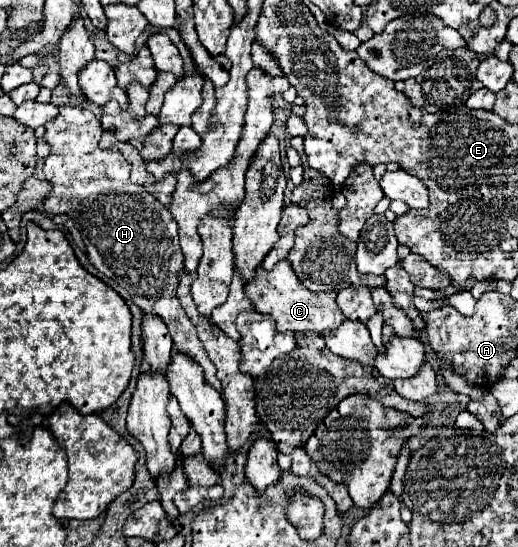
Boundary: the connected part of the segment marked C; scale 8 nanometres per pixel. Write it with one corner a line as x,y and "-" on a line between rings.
287,260
279,262
271,272
257,268
257,276
253,282
245,284
247,298
255,304
257,312
273,316
279,332
315,332
315,334
331,334
339,324
343,324
345,316
339,312
335,304
337,290
331,292
311,292
305,288
295,276
291,264

